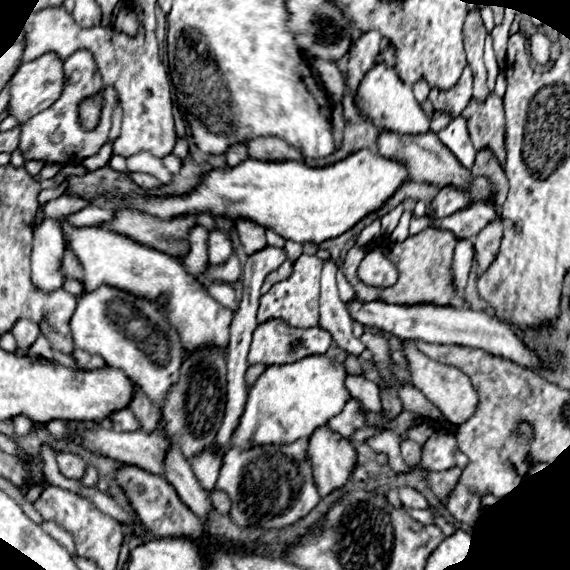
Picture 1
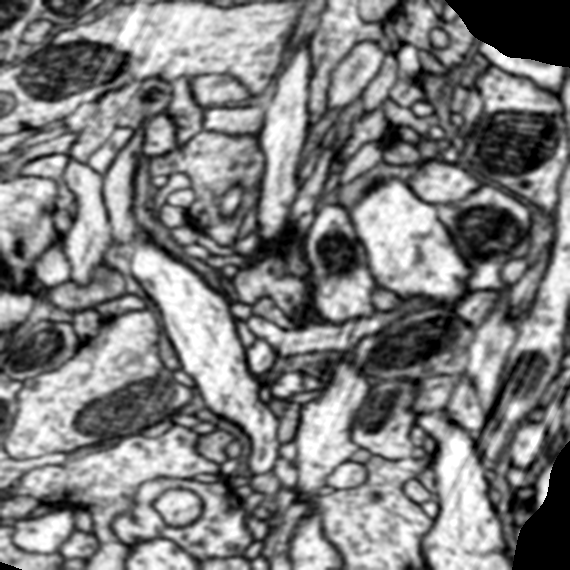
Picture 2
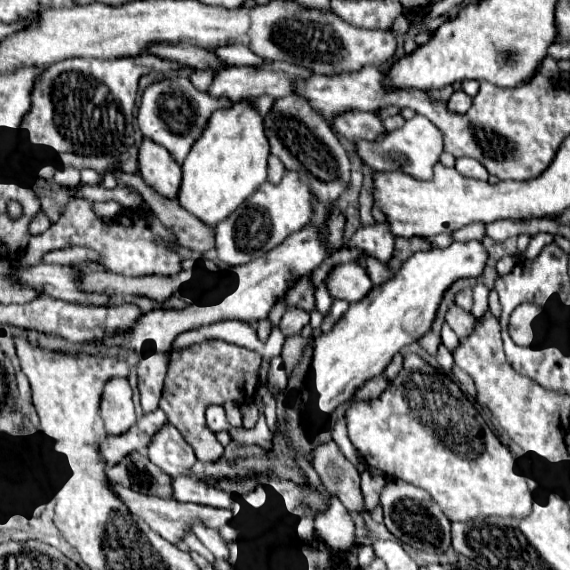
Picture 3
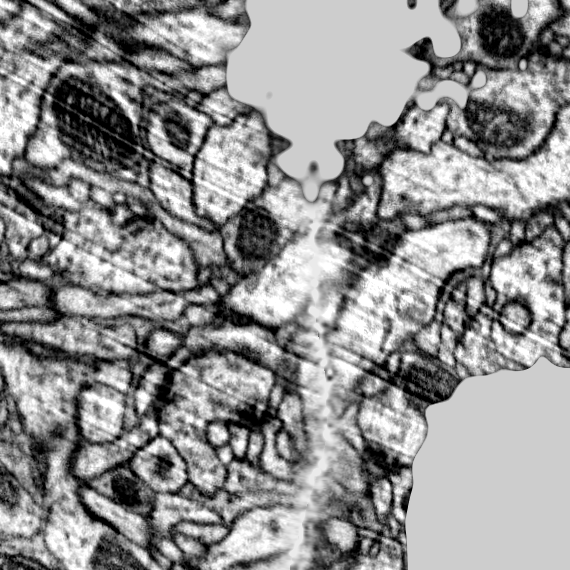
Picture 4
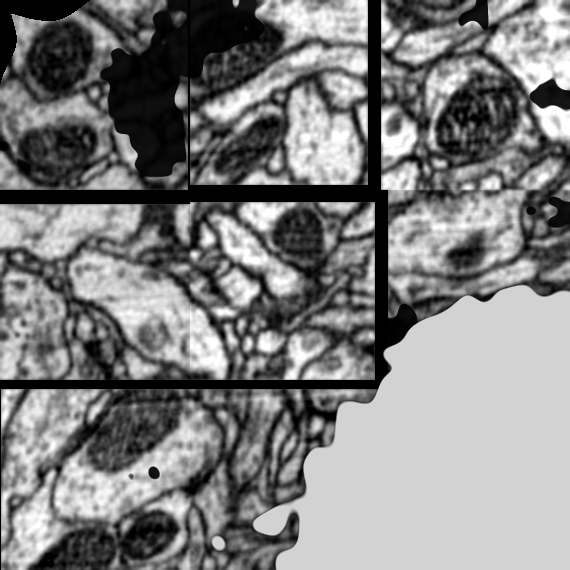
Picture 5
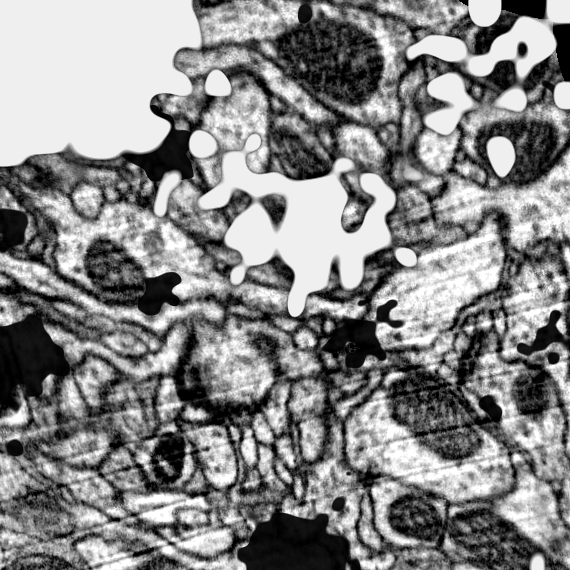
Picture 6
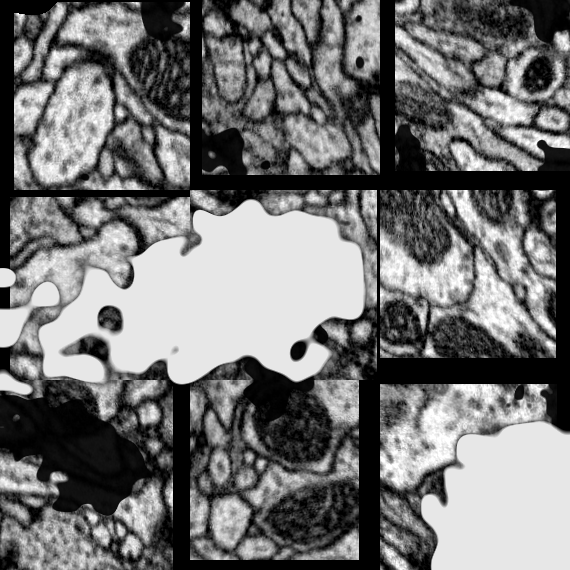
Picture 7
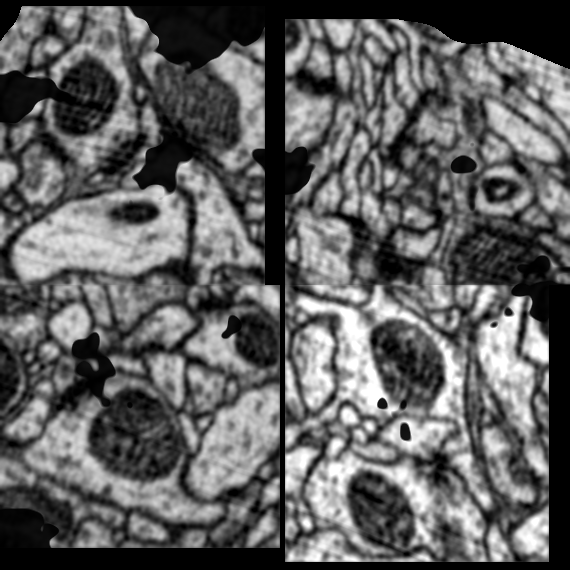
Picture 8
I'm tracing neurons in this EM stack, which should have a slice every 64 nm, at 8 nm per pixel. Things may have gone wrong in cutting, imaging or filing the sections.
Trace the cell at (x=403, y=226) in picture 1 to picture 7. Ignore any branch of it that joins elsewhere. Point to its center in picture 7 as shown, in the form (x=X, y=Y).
(x=262, y=61)

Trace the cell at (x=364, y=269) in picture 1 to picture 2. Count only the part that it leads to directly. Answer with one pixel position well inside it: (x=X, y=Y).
(x=229, y=203)

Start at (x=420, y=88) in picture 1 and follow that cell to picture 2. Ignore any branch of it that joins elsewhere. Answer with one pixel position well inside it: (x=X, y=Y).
(x=62, y=221)

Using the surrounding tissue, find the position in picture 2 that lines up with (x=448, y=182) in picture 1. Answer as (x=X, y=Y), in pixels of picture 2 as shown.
(x=142, y=155)

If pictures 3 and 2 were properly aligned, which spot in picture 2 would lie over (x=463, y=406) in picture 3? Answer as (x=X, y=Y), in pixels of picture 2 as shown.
(x=125, y=423)

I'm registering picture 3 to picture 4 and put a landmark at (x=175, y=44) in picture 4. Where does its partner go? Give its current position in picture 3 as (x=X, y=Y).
(x=177, y=30)

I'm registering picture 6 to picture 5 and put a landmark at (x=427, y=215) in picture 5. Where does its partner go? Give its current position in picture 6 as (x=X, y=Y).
(x=151, y=228)

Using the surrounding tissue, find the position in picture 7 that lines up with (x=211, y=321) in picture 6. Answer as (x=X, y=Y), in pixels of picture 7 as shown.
(x=16, y=505)

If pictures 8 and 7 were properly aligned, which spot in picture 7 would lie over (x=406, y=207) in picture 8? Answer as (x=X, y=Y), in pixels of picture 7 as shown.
(x=231, y=38)

